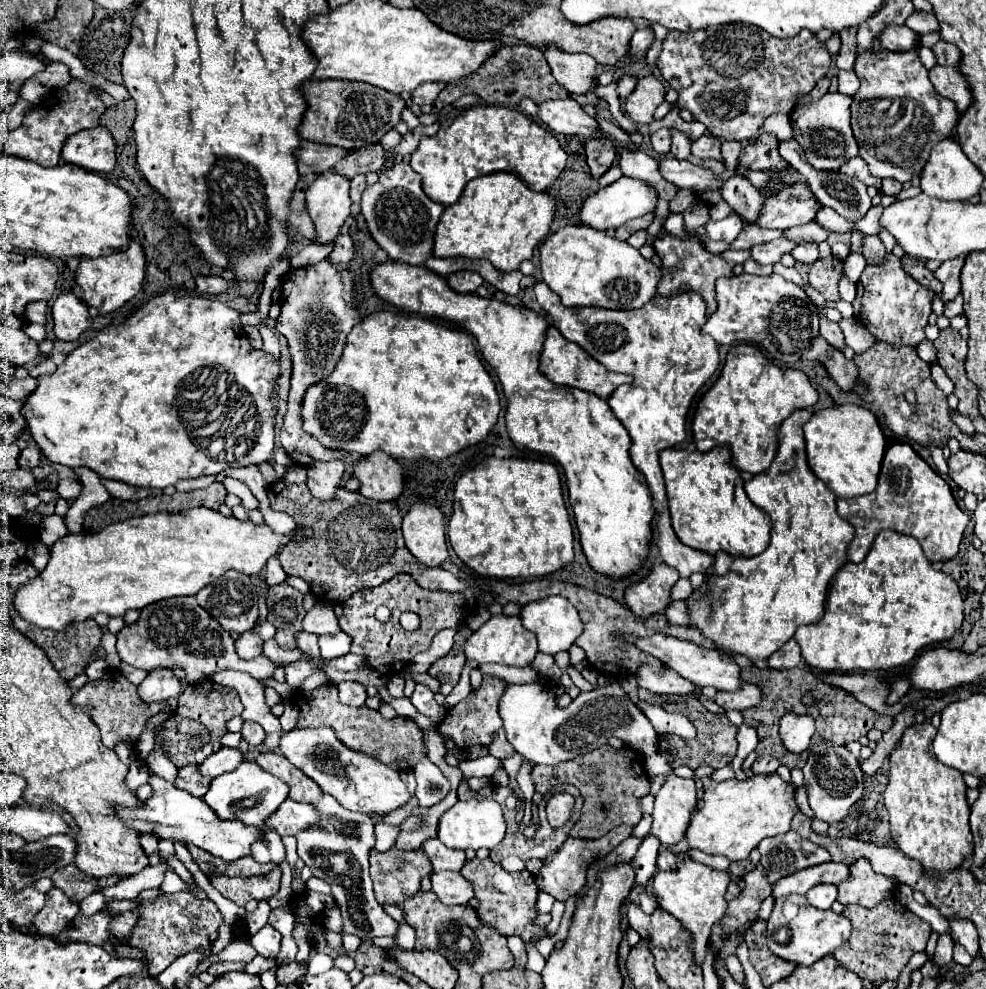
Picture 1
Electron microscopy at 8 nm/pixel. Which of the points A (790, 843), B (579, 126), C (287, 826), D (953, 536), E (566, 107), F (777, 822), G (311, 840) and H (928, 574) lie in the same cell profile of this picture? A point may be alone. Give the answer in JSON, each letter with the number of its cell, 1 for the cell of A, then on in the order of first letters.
{"A":1,"B":2,"C":3,"D":4,"E":2,"F":5,"G":6,"H":7}

